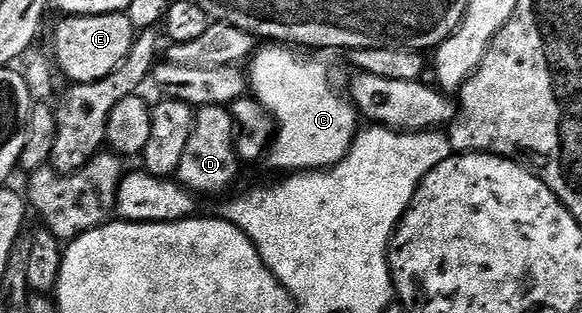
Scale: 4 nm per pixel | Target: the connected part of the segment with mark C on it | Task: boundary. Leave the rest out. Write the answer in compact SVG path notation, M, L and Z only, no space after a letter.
M266 44L249 59L248 82L253 97L269 110L275 132L268 159L278 172L325 170L335 166L350 150L360 129L355 103L342 98L334 74L314 58L301 58L299 51L282 44Z

